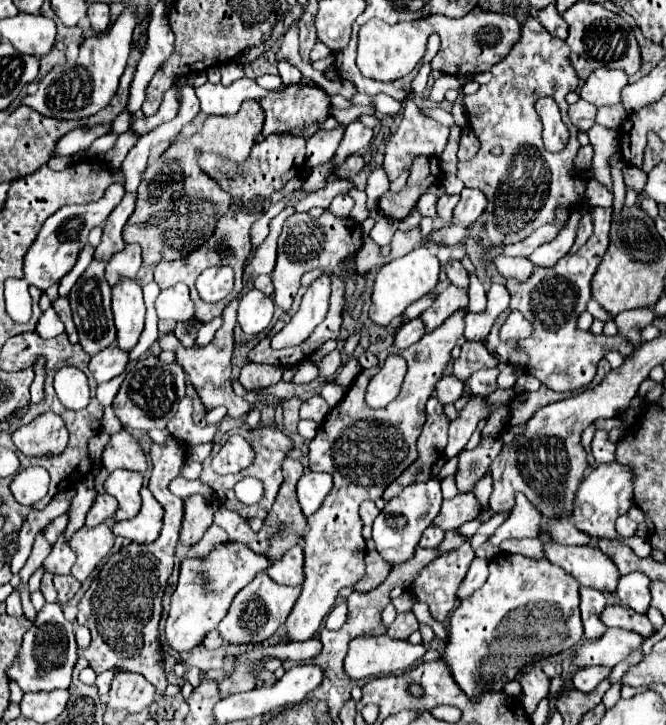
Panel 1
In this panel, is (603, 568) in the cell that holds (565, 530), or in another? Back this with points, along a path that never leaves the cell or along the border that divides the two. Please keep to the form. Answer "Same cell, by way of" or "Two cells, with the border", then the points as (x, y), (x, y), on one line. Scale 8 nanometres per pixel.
Two cells, with the border (552, 541), (556, 542), (557, 544), (573, 546), (590, 546), (592, 544), (595, 544)

